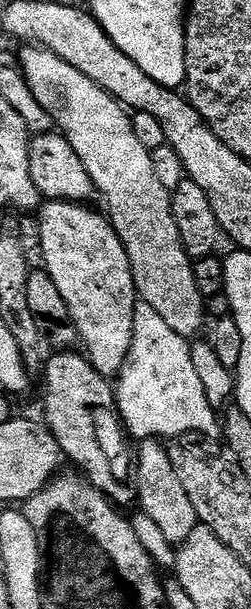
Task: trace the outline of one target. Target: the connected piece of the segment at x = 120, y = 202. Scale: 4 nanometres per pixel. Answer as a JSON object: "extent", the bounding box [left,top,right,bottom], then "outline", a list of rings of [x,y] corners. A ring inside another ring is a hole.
{"extent":[20,48,207,340],"outline":[[[26,48],[20,54],[22,72],[27,80],[32,96],[48,112],[53,125],[71,145],[73,153],[80,158],[84,168],[88,168],[88,176],[92,176],[95,191],[106,197],[106,206],[110,209],[109,225],[114,227],[124,248],[128,252],[128,260],[134,277],[134,288],[141,301],[152,304],[161,318],[167,322],[168,328],[187,340],[199,337],[202,325],[206,322],[207,303],[202,297],[200,288],[196,288],[194,262],[188,256],[184,244],[180,240],[180,232],[176,228],[176,220],[172,216],[170,203],[171,191],[160,184],[156,172],[152,169],[151,147],[142,143],[142,138],[136,136],[133,117],[126,107],[121,106],[104,88],[92,84],[84,72],[76,72],[72,64],[64,64],[60,56],[41,48]]]}

